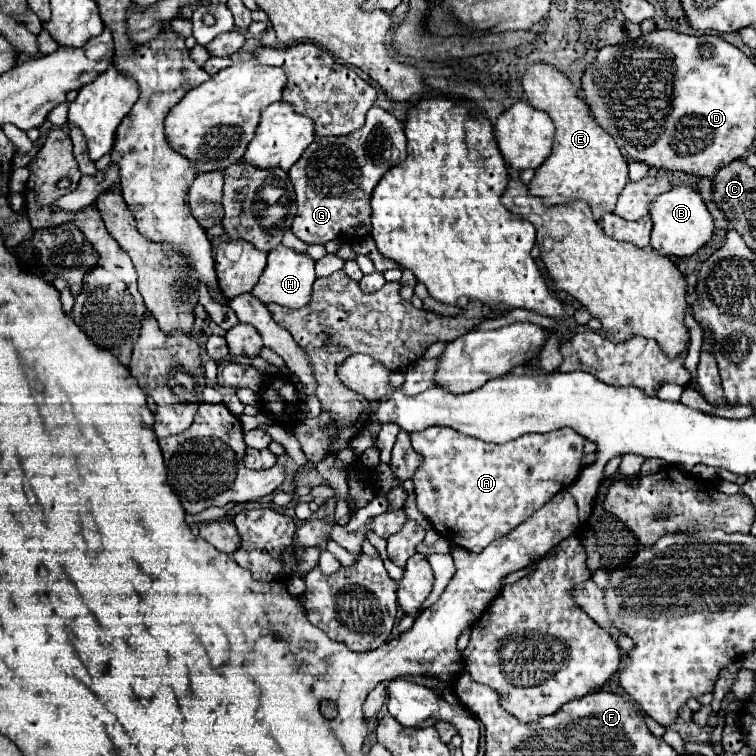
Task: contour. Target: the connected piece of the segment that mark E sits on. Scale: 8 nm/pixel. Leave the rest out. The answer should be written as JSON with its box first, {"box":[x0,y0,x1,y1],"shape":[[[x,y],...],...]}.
{"box":[523,64,629,222],"shape":[[[545,64],[529,66],[523,76],[523,90],[529,104],[547,112],[555,124],[553,152],[535,170],[535,176],[529,184],[529,194],[545,198],[547,206],[583,200],[591,206],[593,218],[599,222],[607,212],[615,210],[617,196],[629,180],[627,162],[621,156],[615,140],[601,126],[597,126],[589,114],[585,100],[577,96],[573,84],[565,80],[565,76],[561,76],[557,70]]]}

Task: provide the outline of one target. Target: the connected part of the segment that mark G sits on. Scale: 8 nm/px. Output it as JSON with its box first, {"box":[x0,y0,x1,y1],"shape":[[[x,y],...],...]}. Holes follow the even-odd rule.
{"box":[289,106,407,246],"shape":[[[373,106],[367,112],[365,126],[351,134],[315,138],[313,144],[305,148],[305,156],[301,156],[301,160],[289,170],[297,196],[297,216],[291,232],[305,244],[321,246],[335,238],[355,242],[367,236],[371,232],[371,192],[389,166],[405,160],[405,144],[407,138],[403,134],[403,124],[379,106]],[[357,164],[361,176],[357,176]]]}

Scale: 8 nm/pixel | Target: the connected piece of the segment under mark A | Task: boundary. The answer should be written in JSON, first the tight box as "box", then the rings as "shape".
{"box":[411,426,585,552],"shape":[[[433,426],[421,432],[411,434],[411,444],[417,454],[421,454],[423,462],[413,476],[415,496],[419,510],[427,516],[433,528],[451,544],[465,548],[469,552],[481,552],[493,540],[505,536],[523,520],[527,520],[535,510],[547,504],[557,492],[569,488],[573,480],[579,476],[579,460],[583,454],[585,438],[573,432],[571,428],[561,428],[547,434],[531,434],[521,436],[507,444],[489,444],[481,440],[473,440],[453,432],[451,428]]]}

